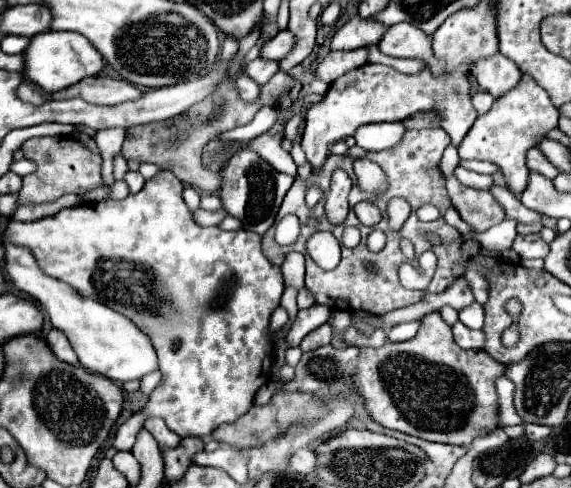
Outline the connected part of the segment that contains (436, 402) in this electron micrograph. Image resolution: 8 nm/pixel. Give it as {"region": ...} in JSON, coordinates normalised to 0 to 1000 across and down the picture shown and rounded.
{"region":[[[769,639],[741,650],[734,682],[716,699],[674,703],[660,715],[629,711],[625,748],[611,768],[611,781],[622,805],[636,818],[646,855],[678,879],[702,883],[744,904],[818,916],[828,895],[849,891],[870,875],[867,781],[884,764],[884,748],[870,744],[853,719],[811,719],[793,699],[793,682],[786,682],[786,666],[776,658]]]}

